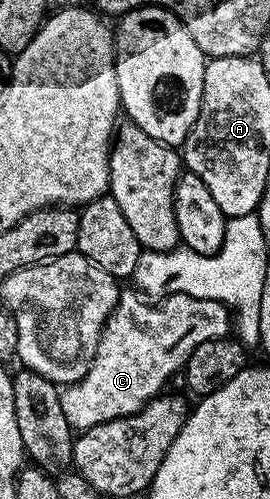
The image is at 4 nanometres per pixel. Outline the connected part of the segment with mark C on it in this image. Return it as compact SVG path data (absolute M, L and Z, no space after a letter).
M123 291L119 295L118 304L106 319L106 325L98 339L96 354L86 368L84 378L61 389L64 418L68 418L71 429L85 430L92 426L100 426L104 422L112 422L121 416L136 414L165 389L162 387L177 372L179 375L185 369L192 350L196 350L200 342L220 340L231 335L232 312L221 300L205 300L171 292L163 295L159 304L149 304L146 301L149 299L143 298L137 291L129 291Z

